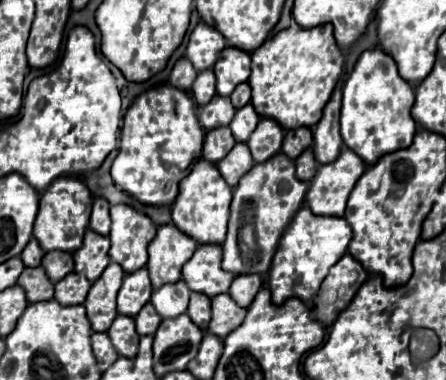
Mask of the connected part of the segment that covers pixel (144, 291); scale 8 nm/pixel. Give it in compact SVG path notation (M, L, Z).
M142 267L136 273L128 273L124 277L122 289L118 291L118 313L136 317L138 311L150 301L152 285L148 277L148 269Z

